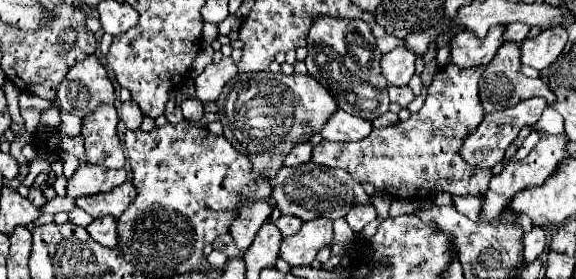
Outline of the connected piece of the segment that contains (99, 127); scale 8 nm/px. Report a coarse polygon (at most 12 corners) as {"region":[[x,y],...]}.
{"region":[[114,106],[84,118],[86,158],[104,168],[124,168]]}

